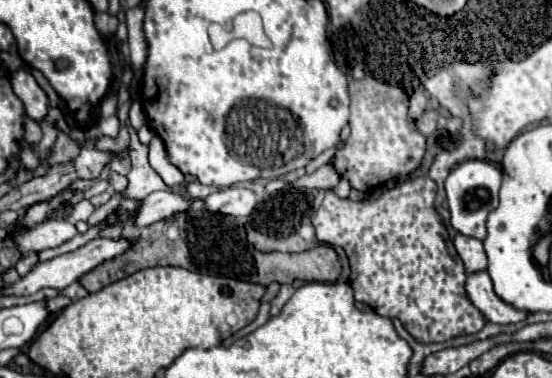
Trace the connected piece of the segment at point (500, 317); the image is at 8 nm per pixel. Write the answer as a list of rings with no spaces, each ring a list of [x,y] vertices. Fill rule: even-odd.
[[[475,272],[467,276],[465,284],[467,296],[471,304],[489,320],[495,324],[511,324],[511,322],[521,322],[527,318],[527,312],[519,312],[517,308],[511,308],[499,296],[495,296],[491,288],[491,278],[487,272]]]

